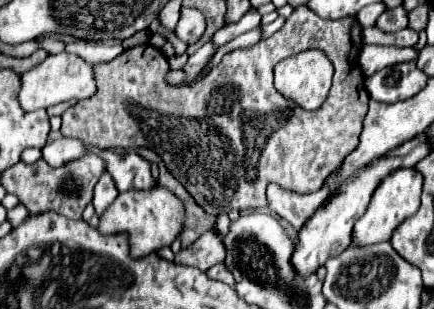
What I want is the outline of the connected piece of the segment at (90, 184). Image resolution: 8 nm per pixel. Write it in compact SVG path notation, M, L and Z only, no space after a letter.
M85 155L81 159L69 161L57 169L47 165L45 159L39 159L33 165L17 163L9 167L3 173L1 185L7 189L7 193L13 193L19 197L23 205L27 205L31 215L45 213L45 211L55 211L67 219L81 219L83 209L91 203L93 199L93 189L99 177L105 173L105 161L99 155Z

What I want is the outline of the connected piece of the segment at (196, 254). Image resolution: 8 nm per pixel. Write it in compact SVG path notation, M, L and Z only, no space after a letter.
M211 229L203 233L193 245L181 249L181 253L175 255L175 261L207 271L215 263L223 263L225 257L227 257L227 249L223 245L223 237L215 229Z

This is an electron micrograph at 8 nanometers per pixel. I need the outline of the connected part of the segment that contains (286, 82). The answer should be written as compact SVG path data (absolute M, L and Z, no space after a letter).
M321 49L301 51L277 63L275 87L303 109L319 109L329 93L333 63Z

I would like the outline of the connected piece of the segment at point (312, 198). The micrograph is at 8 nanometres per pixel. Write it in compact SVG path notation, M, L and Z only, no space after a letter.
M271 183L267 187L269 209L275 211L279 217L287 219L297 231L317 211L317 207L325 203L327 197L329 197L329 191L325 187L307 195L299 195L295 191L283 189L277 183Z

